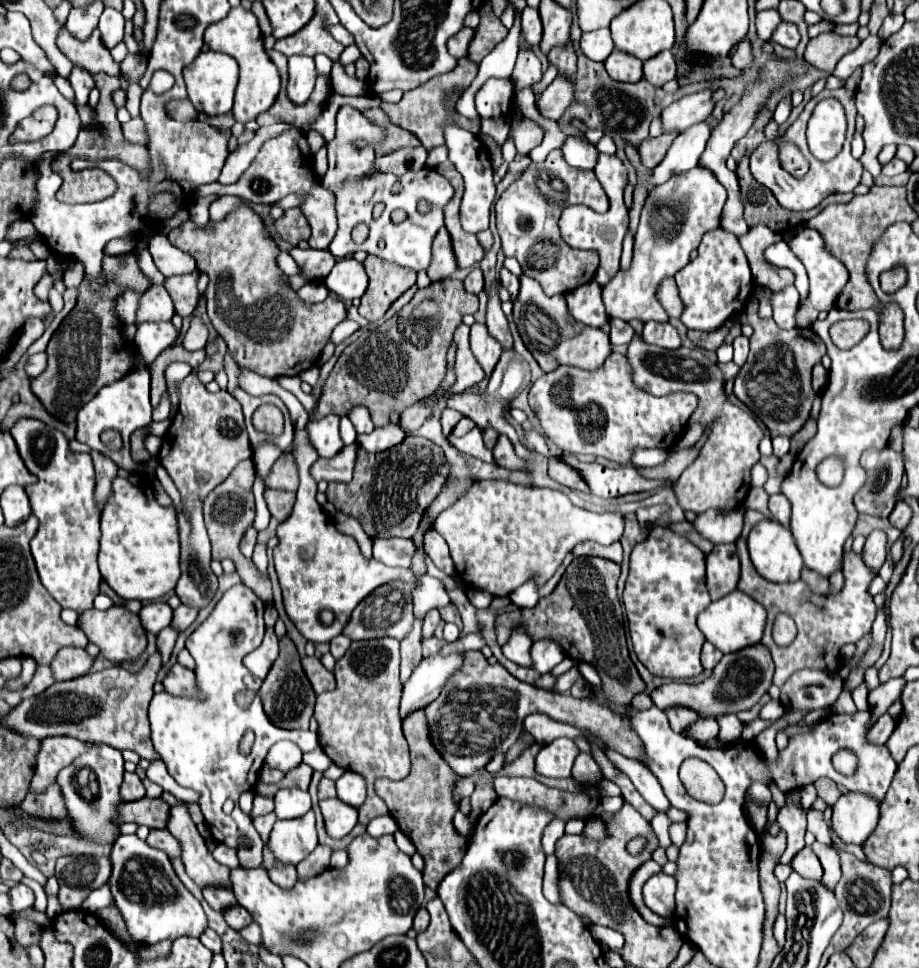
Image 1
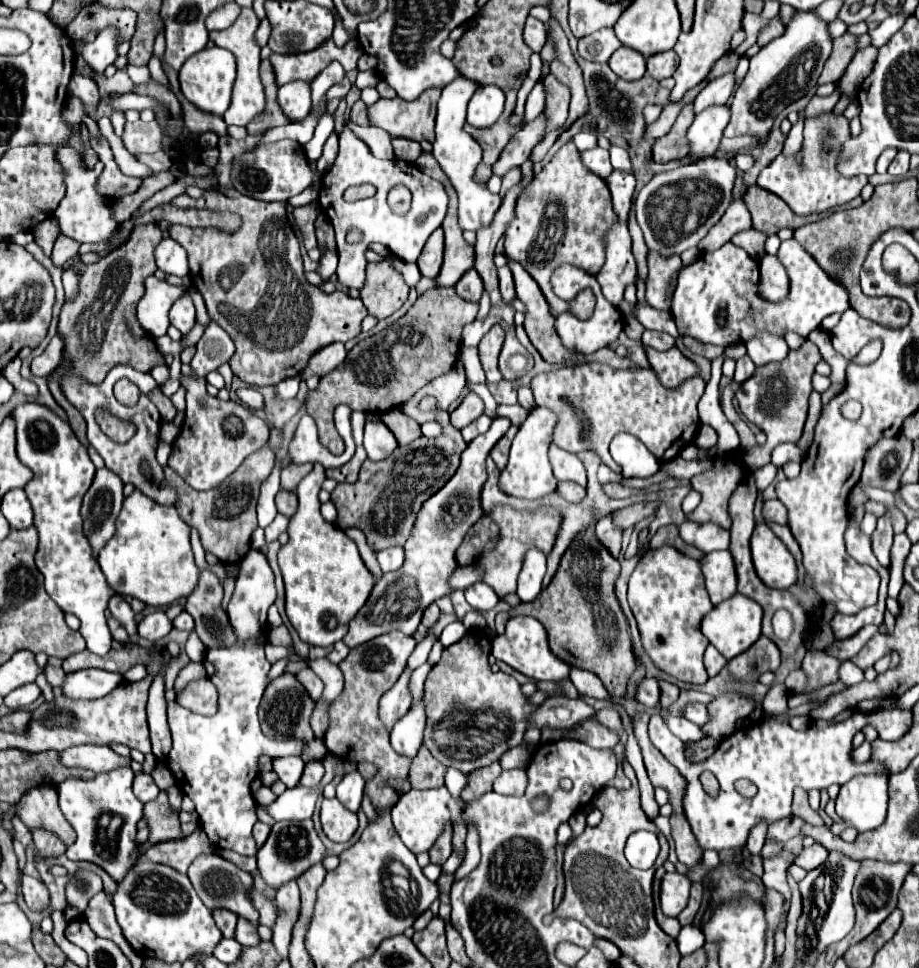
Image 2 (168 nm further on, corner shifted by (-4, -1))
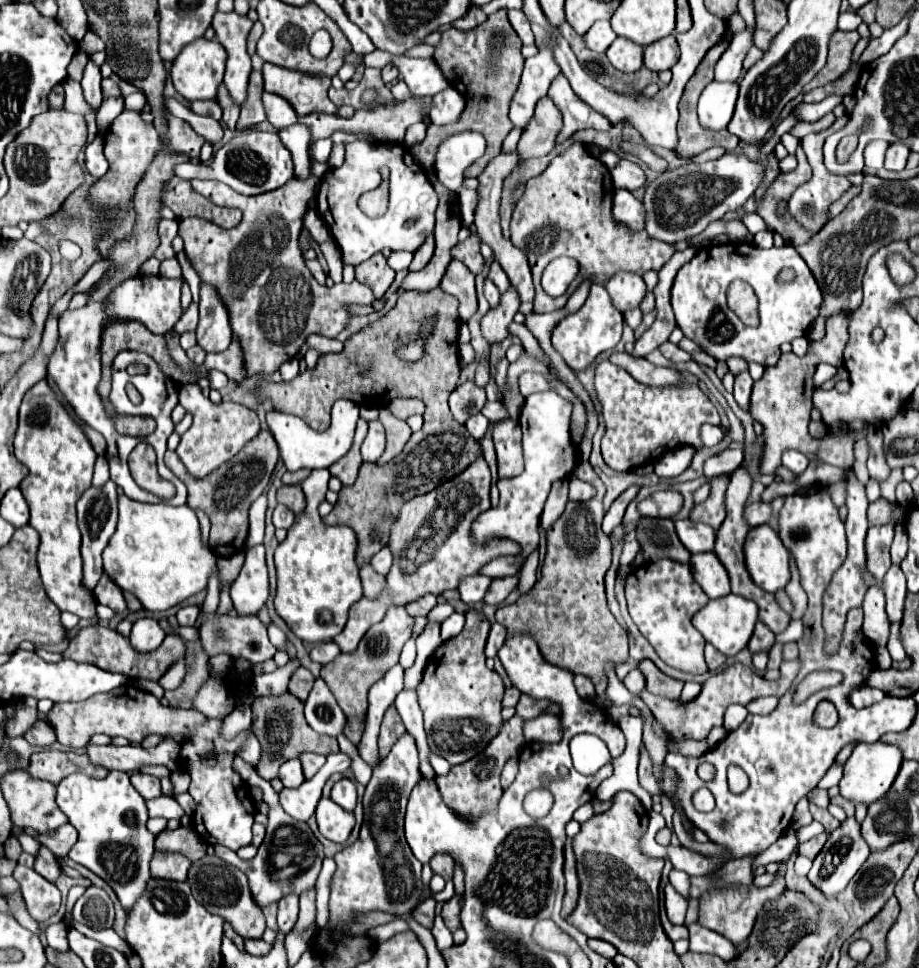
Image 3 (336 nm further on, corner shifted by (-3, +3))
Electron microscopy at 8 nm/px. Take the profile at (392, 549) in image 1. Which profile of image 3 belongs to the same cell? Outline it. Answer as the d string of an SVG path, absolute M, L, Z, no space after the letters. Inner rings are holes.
M383 547L379 553L375 553L375 557L371 557L371 565L373 569L377 569L377 573L387 575L391 565L393 565L393 553L389 547Z

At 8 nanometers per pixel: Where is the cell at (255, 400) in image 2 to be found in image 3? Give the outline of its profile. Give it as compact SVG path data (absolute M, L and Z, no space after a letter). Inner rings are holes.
M339 399L333 405L333 421L331 427L323 433L311 429L301 417L297 415L287 415L281 411L267 411L267 425L279 445L281 459L287 467L287 471L297 471L297 469L319 469L319 467L329 467L335 461L339 461L353 445L353 433L355 433L355 423L359 419L359 405L347 399Z

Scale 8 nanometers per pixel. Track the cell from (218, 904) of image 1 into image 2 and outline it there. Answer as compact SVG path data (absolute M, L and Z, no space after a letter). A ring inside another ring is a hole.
M216 909L216 911L212 911L212 915L214 915L214 921L216 921L218 929L222 931L222 935L228 937L228 939L234 937L238 917L232 911L224 911L224 909Z

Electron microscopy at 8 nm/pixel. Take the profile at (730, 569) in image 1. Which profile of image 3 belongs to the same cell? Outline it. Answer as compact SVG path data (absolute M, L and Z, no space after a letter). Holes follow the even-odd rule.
M697 553L691 557L691 571L695 581L707 593L709 599L719 599L731 593L729 575L715 553Z

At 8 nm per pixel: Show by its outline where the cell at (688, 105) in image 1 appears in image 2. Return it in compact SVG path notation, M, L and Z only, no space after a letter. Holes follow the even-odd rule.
M728 71L724 73L722 77L716 77L712 79L696 97L694 101L694 111L700 113L704 111L708 105L722 105L730 99L732 91L734 91L734 85L736 85L736 77L734 77L734 71Z

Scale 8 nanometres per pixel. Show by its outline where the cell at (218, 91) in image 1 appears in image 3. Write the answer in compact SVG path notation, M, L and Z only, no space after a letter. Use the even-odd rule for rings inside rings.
M197 39L189 43L173 61L173 67L171 67L171 79L177 93L183 95L187 101L215 101L219 85L223 83L225 61L227 61L227 53L215 39L213 41Z

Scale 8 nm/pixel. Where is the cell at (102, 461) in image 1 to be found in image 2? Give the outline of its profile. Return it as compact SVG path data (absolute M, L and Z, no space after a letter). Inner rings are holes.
M98 469L92 487L82 501L84 535L92 547L92 555L98 557L102 545L114 535L116 517L122 509L122 481L110 473L110 469Z

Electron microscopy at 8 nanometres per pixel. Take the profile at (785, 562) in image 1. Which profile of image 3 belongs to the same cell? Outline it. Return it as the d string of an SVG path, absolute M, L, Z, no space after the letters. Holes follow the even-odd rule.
M769 525L753 527L745 541L745 563L751 579L765 591L783 589L789 579L789 551Z

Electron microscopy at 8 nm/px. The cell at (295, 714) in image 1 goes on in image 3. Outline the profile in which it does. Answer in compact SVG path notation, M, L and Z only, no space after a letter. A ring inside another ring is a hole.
M285 691L281 695L255 697L251 703L251 709L253 709L253 729L263 747L263 757L257 765L257 773L267 781L277 777L279 767L293 757L299 757L303 753L327 755L327 753L333 753L339 749L335 737L327 737L327 743L325 743L325 739L307 725L305 717L303 717L303 701L297 699L295 695L291 695L289 691Z

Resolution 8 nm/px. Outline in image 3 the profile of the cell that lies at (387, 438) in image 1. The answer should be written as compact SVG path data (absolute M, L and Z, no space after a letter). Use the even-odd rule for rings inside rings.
M369 421L369 433L361 445L363 461L375 463L385 451L385 429L379 425L379 421Z

